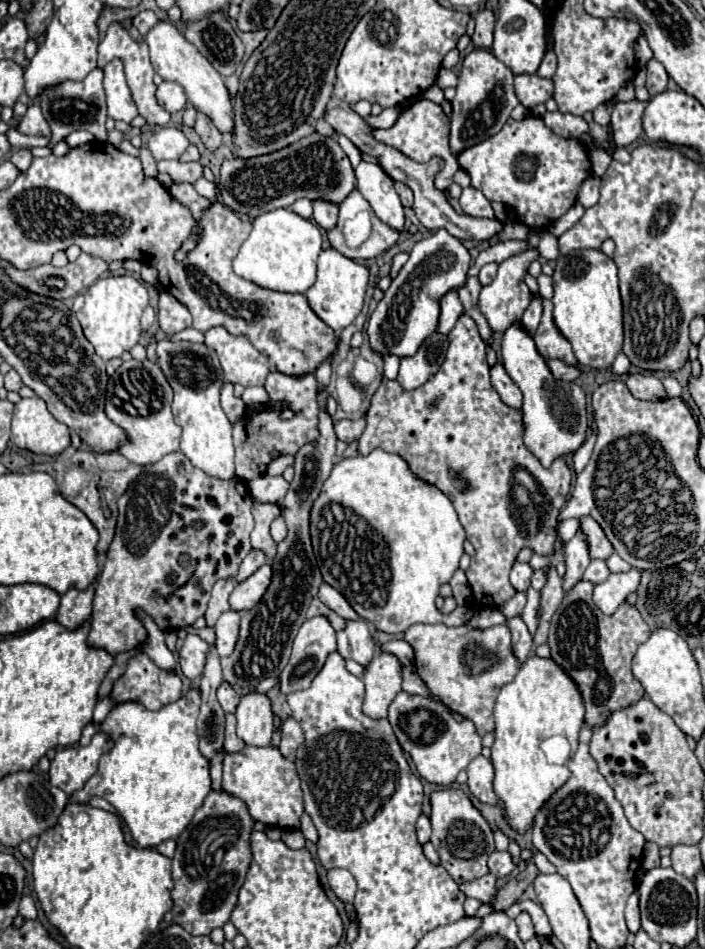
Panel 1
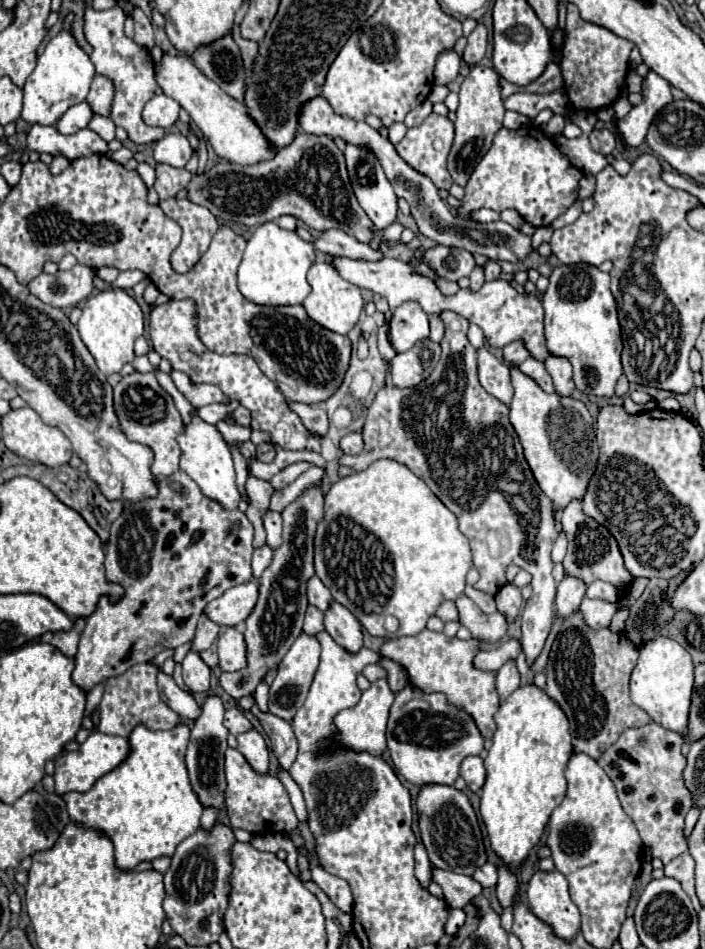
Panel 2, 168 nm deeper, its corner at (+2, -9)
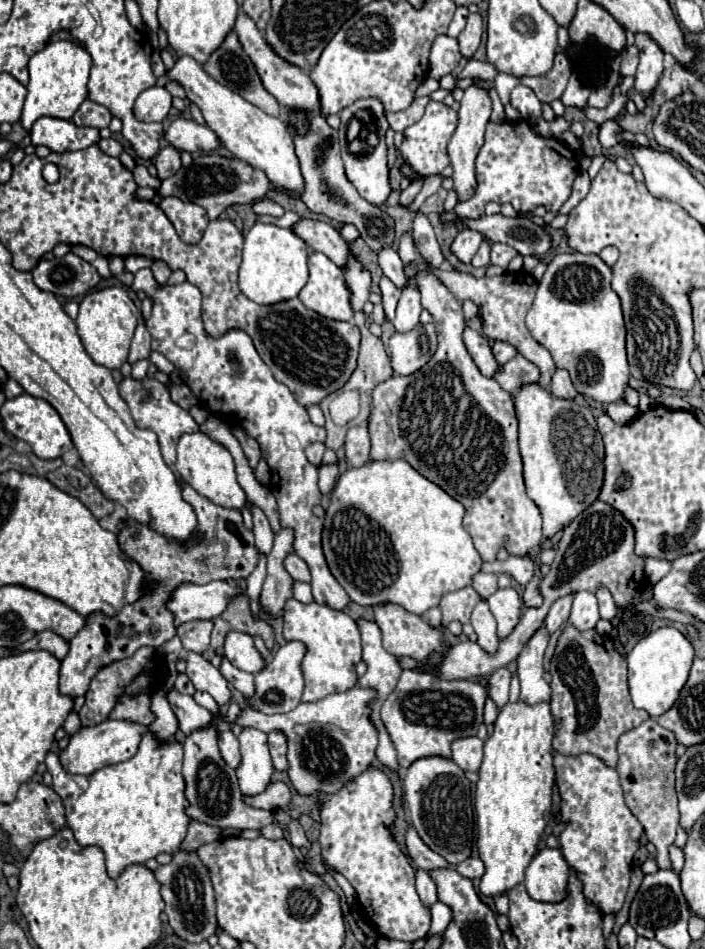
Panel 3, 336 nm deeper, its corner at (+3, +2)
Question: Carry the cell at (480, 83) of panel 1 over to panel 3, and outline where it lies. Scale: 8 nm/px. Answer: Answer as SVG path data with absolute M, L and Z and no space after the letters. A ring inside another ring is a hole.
M467 88L463 98L461 98L461 108L459 108L459 124L457 130L449 142L449 158L451 158L451 166L453 166L453 190L457 192L457 200L469 200L475 194L477 188L477 176L475 176L475 158L479 148L483 146L483 134L485 134L485 126L489 122L491 116L491 98L485 90L481 88Z

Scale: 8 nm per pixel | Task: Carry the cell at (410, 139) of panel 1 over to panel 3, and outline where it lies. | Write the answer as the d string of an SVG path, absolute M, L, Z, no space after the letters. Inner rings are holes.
M429 102L427 104L427 110L425 110L425 116L409 126L403 134L405 134L405 140L399 148L403 160L413 168L413 172L421 174L421 176L431 176L431 174L439 174L443 172L443 168L449 164L449 156L447 156L447 144L449 144L449 138L453 136L457 128L457 112L449 106L445 106L443 102Z

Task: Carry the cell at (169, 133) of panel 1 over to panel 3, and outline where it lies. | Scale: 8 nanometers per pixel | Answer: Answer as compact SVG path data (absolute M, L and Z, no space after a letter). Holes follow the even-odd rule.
M179 116L177 120L171 122L169 130L165 132L165 138L173 148L185 150L189 154L211 152L221 146L217 134L209 126L197 124L195 120L189 120L183 116Z

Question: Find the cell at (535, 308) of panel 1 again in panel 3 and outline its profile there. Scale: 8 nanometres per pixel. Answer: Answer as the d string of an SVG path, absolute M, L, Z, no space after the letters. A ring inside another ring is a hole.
M493 342L491 352L493 352L493 356L495 356L495 360L497 360L499 364L505 364L507 360L511 360L511 358L517 354L515 348L509 346L509 344L505 344L505 342Z

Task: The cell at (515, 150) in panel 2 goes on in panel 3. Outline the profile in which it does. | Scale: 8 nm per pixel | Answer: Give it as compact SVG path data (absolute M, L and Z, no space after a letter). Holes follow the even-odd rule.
M489 122L485 144L477 156L477 192L471 200L459 202L455 214L461 218L479 218L489 202L509 202L517 212L533 212L537 206L557 212L571 196L577 170L579 162L573 150L555 138L535 134L527 122Z

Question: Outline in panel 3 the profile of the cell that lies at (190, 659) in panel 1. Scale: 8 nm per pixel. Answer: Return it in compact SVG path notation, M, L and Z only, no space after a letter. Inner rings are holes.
M189 652L189 656L187 656L187 676L189 676L189 680L193 682L195 690L209 692L219 706L229 704L229 700L231 700L231 690L229 690L227 680L225 680L225 678L221 676L221 672L219 672L211 662L207 662L201 654Z

